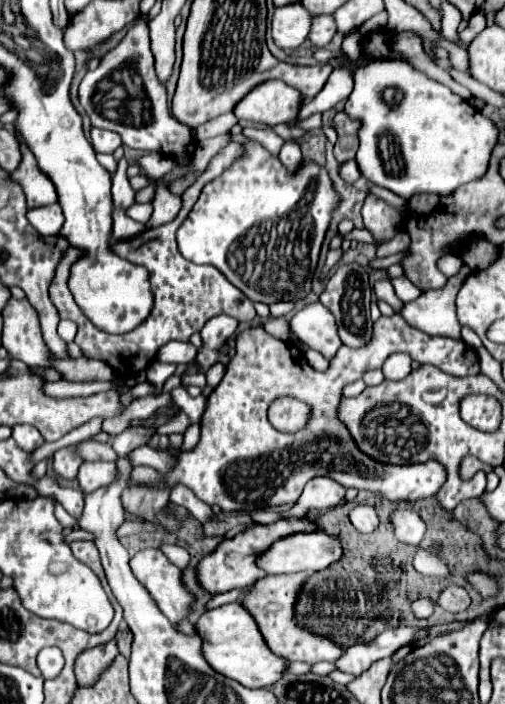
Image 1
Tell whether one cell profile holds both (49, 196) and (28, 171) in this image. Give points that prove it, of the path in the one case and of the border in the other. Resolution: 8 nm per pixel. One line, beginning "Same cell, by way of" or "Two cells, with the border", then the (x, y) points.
Same cell, by way of (34, 187)

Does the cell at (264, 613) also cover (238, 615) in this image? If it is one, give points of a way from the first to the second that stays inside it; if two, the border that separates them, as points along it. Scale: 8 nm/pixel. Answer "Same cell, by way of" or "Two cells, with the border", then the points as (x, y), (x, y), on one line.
Two cells, with the border (239, 600), (256, 619), (259, 631), (261, 631), (261, 635), (265, 638), (265, 643), (267, 643), (269, 649), (290, 662)

